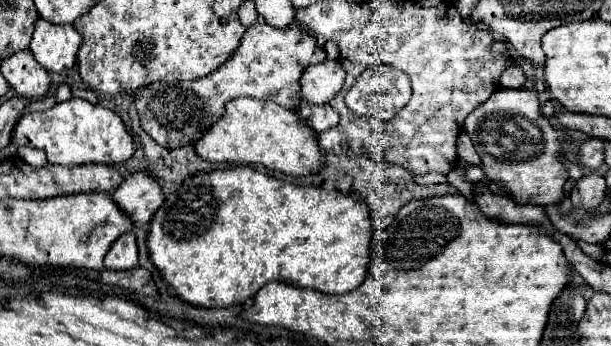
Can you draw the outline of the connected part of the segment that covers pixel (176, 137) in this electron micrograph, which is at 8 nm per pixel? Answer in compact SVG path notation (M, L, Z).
M259 18L245 30L235 56L227 60L217 72L191 82L155 82L139 88L135 92L135 108L141 116L143 130L157 144L163 144L165 148L191 146L223 116L225 104L239 96L273 100L287 110L295 110L301 100L299 78L303 70L323 60L325 50L319 48L315 38L303 32L297 24L277 30Z

